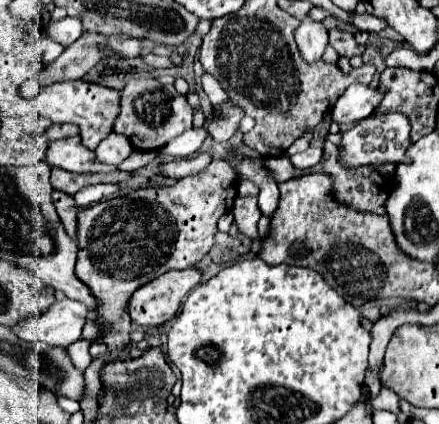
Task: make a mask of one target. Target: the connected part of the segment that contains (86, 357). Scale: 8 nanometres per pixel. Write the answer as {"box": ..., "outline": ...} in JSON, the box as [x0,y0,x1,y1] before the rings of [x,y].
{"box":[66,339,92,371],"outline":[[[78,339],[76,343],[68,345],[66,351],[68,351],[68,357],[72,359],[72,365],[78,369],[78,371],[84,371],[90,363],[92,363],[92,357],[88,353],[88,347],[90,343],[86,339]]]}

